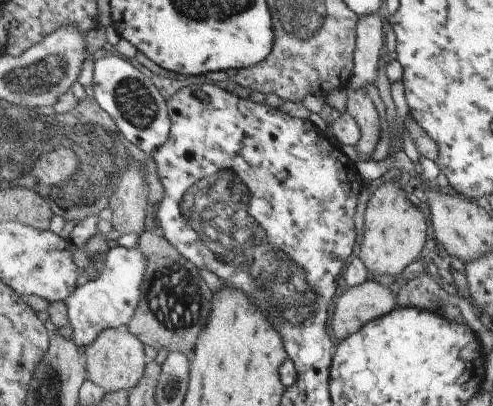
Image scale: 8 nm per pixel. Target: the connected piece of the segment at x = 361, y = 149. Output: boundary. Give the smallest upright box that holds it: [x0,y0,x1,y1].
[348,89,384,161]

